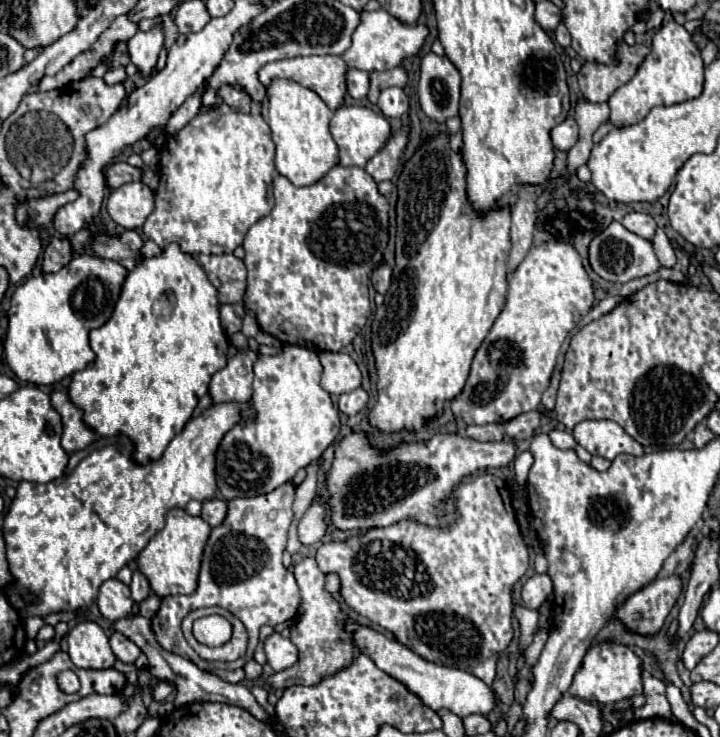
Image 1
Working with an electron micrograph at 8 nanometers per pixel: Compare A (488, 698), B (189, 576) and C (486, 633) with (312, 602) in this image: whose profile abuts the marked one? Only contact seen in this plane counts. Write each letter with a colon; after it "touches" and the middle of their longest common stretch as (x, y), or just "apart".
A: touches (353, 635)
B: apart
C: touches (318, 565)

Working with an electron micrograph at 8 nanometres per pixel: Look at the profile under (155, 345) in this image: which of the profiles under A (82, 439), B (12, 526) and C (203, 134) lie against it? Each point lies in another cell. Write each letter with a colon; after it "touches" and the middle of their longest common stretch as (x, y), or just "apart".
A: touches (82, 413)
B: touches (133, 444)
C: touches (180, 247)

